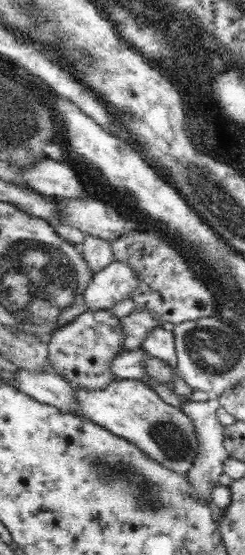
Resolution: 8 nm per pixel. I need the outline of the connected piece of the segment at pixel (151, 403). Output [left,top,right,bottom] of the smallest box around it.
[78,380,202,477]

